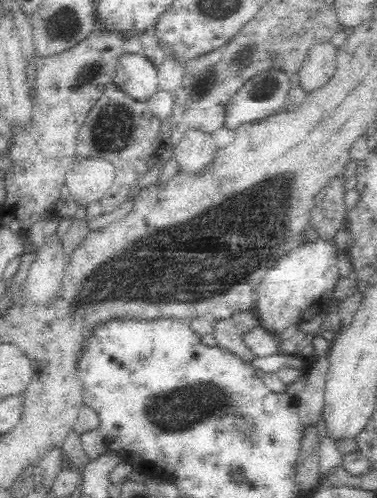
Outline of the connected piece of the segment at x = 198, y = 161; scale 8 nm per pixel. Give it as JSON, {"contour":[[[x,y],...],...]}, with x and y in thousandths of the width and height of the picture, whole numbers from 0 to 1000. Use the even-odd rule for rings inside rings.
{"contour":[[[488,257],[493,267],[472,283],[464,299],[467,319],[488,339],[531,339],[557,323],[568,279],[557,265],[546,267],[520,257]]]}

